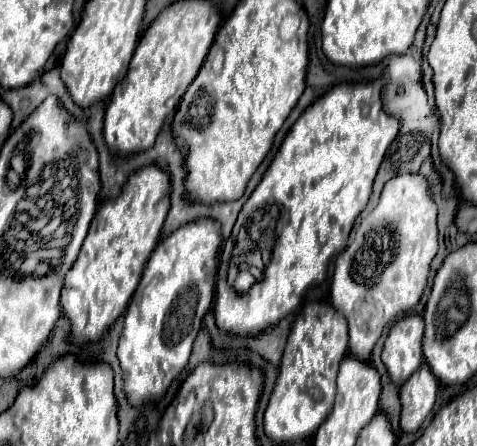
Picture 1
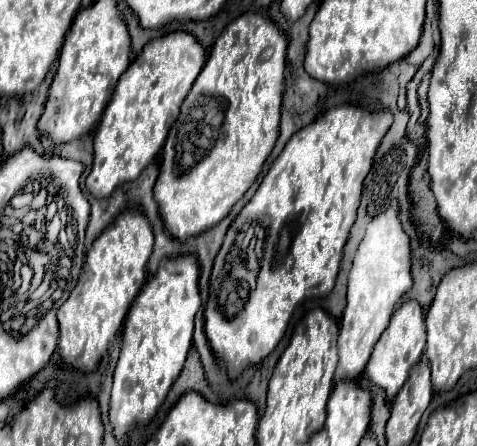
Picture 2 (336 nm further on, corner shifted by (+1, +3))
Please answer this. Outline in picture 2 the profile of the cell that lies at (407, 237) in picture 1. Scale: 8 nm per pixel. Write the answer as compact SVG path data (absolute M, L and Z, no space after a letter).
M392 204L382 216L376 216L368 228L366 236L358 246L350 276L348 276L348 304L340 322L338 350L340 362L334 374L334 380L354 380L362 374L372 354L380 332L388 326L398 298L412 286L410 274L410 238L406 236L400 218L398 204Z

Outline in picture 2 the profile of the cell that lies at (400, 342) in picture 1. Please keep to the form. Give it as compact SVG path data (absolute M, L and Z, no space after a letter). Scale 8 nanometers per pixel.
M408 300L392 314L392 320L390 320L388 328L382 332L380 340L376 342L376 346L372 350L372 356L370 356L370 360L366 364L366 370L364 370L366 376L368 376L368 366L370 366L368 380L384 390L388 404L396 398L396 394L400 392L400 388L408 380L408 374L410 374L412 366L418 364L418 360L424 352L424 344L426 344L424 310L416 300Z

